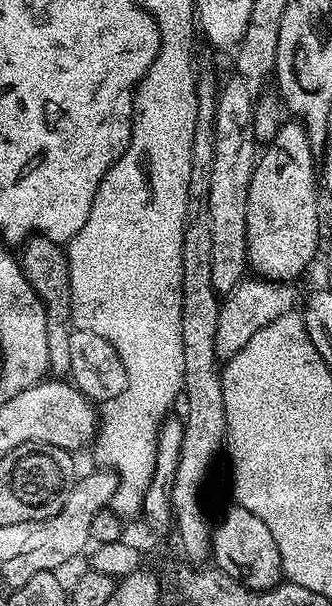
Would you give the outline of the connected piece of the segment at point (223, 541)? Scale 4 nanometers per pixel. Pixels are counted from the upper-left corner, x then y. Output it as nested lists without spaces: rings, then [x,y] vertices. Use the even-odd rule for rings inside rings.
[[[233,504],[230,510],[221,518],[221,523],[216,523],[212,529],[213,544],[211,547],[211,562],[216,569],[221,570],[227,576],[231,576],[239,584],[243,584],[252,590],[270,590],[280,586],[283,581],[283,571],[281,568],[281,557],[279,556],[279,544],[275,544],[274,538],[271,537],[271,531],[267,529],[267,524],[259,520],[247,508]]]

